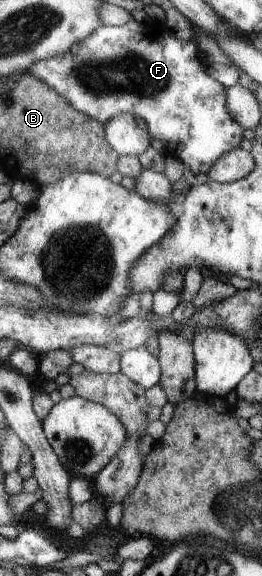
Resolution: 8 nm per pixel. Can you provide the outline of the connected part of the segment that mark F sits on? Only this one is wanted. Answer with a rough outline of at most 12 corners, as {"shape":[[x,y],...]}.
{"shape":[[163,23],[100,26],[28,73],[142,118],[195,175],[240,148],[226,90]]}

